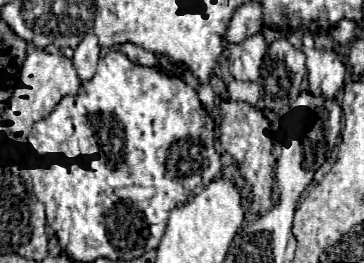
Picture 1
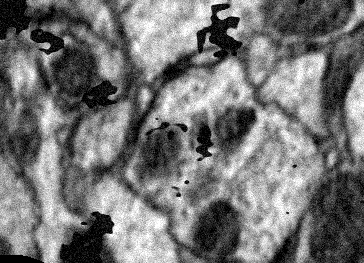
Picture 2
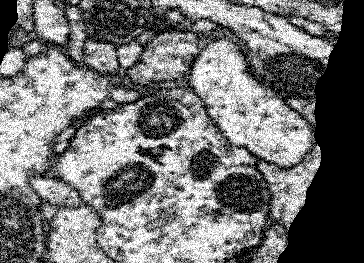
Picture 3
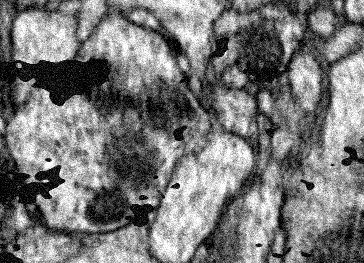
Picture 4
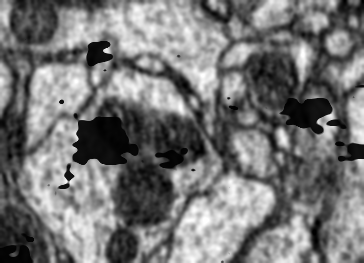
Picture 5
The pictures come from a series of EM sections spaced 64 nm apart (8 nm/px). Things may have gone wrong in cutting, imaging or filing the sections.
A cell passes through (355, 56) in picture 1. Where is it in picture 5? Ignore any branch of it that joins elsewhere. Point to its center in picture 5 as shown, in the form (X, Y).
(336, 42)

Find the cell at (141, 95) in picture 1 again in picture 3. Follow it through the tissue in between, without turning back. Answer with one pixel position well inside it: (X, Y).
(180, 194)

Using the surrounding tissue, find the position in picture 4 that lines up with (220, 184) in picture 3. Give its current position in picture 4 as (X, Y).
(117, 187)

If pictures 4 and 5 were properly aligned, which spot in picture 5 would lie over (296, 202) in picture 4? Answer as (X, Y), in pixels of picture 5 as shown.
(330, 222)

